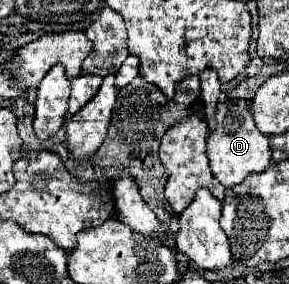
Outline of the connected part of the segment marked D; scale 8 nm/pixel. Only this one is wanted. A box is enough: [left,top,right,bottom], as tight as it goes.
[208,99,272,187]

